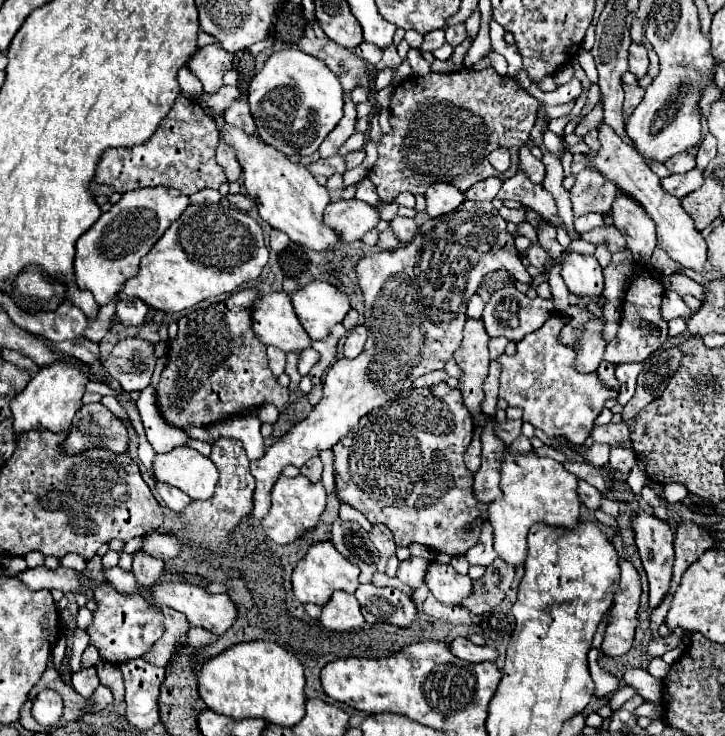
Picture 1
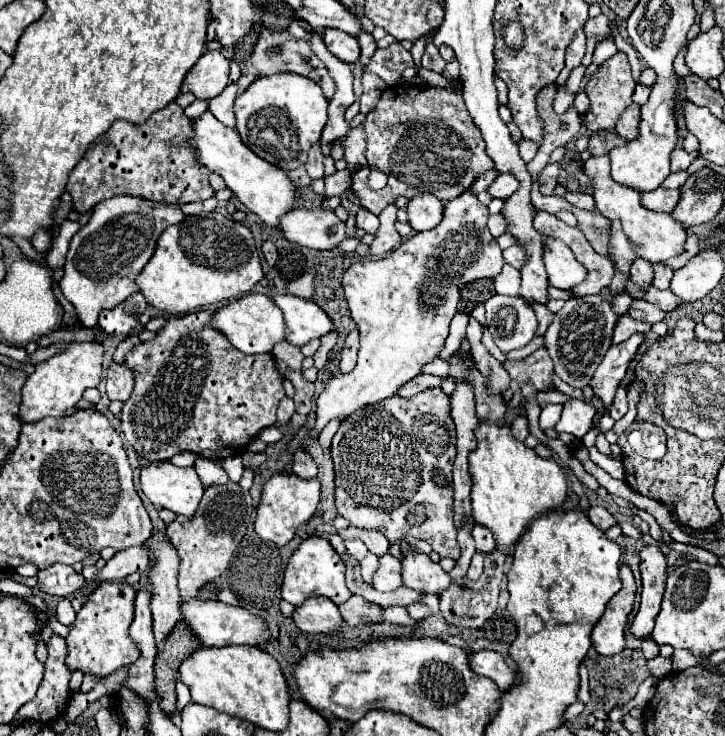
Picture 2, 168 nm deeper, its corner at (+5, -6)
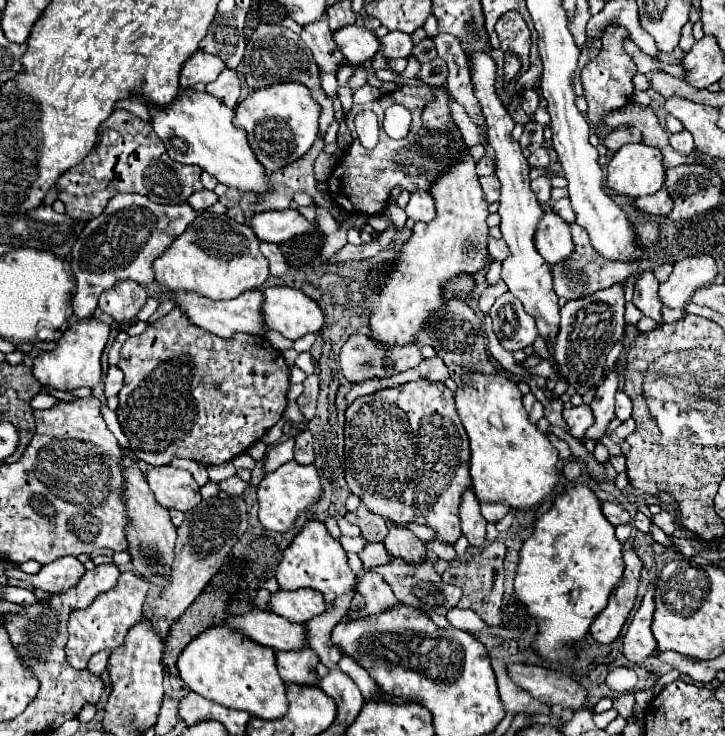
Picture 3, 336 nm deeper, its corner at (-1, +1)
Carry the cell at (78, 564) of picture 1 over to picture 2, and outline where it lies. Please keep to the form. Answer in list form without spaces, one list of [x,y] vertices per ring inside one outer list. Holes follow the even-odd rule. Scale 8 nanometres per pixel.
[[[55,563],[47,569],[41,569],[37,573],[37,579],[39,579],[37,583],[39,591],[57,597],[67,597],[85,583],[81,573],[77,573],[71,565],[63,565],[63,563]]]

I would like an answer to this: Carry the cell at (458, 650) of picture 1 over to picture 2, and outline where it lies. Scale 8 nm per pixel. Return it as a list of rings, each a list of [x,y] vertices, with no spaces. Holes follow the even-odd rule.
[[[479,651],[469,657],[469,665],[477,675],[489,677],[501,691],[507,691],[517,681],[517,673],[505,663],[503,655],[495,651]]]

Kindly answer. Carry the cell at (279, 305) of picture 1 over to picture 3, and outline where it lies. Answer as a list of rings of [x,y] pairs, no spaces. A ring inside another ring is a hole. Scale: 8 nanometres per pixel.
[[[251,290],[251,292],[243,292],[241,296],[233,298],[233,300],[211,300],[199,294],[189,294],[189,292],[177,292],[173,294],[177,306],[189,316],[189,320],[197,326],[201,326],[207,332],[213,332],[221,338],[233,338],[239,332],[245,334],[263,334],[265,332],[265,314],[263,314],[263,304],[265,304],[265,296],[261,290]]]

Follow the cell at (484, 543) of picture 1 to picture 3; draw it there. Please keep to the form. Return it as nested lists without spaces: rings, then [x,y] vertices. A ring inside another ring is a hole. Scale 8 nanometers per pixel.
[[[481,504],[481,514],[487,522],[497,524],[505,514],[509,512],[509,506],[501,506],[501,504]]]

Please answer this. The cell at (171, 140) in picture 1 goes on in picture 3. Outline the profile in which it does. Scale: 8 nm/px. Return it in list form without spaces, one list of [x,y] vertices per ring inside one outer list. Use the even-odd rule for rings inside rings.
[[[115,110],[101,124],[99,140],[93,146],[93,150],[85,156],[81,164],[69,168],[59,178],[57,188],[59,188],[59,200],[65,204],[67,216],[77,218],[77,220],[93,220],[105,210],[109,198],[113,198],[113,194],[119,194],[119,192],[137,192],[151,198],[157,204],[183,204],[193,192],[203,190],[203,184],[201,184],[201,168],[179,164],[169,158],[163,142],[157,138],[157,134],[153,134],[151,122],[145,122],[127,110]]]

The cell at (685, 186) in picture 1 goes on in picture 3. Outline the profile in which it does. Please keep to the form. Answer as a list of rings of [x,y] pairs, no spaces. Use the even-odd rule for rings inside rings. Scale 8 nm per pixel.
[[[661,188],[655,194],[637,198],[633,204],[639,212],[643,212],[647,216],[667,216],[673,210],[673,198],[669,198],[669,196],[671,196],[669,190]]]

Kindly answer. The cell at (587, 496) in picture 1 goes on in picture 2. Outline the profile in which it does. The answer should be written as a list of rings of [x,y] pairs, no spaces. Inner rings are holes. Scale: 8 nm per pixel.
[[[589,509],[587,515],[589,515],[589,519],[591,519],[591,521],[601,529],[601,531],[605,531],[605,529],[617,525],[615,517],[613,517],[607,509]]]

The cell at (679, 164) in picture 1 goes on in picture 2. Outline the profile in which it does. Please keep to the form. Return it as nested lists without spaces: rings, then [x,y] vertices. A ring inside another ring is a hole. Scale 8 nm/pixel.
[[[675,147],[671,151],[671,171],[683,171],[683,169],[687,169],[693,163],[695,157],[697,157],[695,153],[687,153],[683,147]]]

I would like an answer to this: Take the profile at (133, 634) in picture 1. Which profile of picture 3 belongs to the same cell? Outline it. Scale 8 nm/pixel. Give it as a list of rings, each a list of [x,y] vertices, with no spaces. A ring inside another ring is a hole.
[[[123,572],[113,590],[99,594],[89,608],[73,610],[69,614],[69,622],[67,622],[69,642],[65,648],[69,664],[77,670],[83,670],[83,668],[87,668],[87,662],[93,654],[121,646],[127,630],[141,618],[147,590],[149,590],[149,584],[141,576],[135,576],[133,572]]]

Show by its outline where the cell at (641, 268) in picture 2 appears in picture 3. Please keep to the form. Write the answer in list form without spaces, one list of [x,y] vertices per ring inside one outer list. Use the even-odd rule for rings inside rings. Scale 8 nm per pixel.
[[[641,272],[641,276],[635,280],[635,296],[633,296],[633,304],[649,318],[653,318],[655,322],[661,324],[661,300],[657,296],[659,290],[659,280],[655,278],[655,274],[649,272]]]

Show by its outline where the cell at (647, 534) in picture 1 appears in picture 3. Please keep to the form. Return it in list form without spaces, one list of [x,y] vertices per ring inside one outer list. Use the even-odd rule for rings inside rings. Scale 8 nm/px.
[[[649,584],[647,594],[643,596],[643,602],[635,612],[633,622],[629,624],[629,630],[623,638],[623,654],[635,664],[641,664],[647,656],[651,656],[657,650],[657,642],[651,632],[653,612],[655,612],[655,586]]]

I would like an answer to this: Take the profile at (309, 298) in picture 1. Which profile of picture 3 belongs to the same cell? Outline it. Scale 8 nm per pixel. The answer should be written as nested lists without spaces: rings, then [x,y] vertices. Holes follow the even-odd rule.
[[[273,286],[265,288],[265,324],[275,328],[289,340],[297,340],[309,332],[319,332],[325,324],[319,304],[297,288]]]

